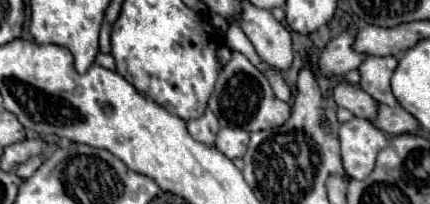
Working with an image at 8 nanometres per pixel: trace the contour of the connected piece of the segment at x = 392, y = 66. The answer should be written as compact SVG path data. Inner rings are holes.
M368 56L362 62L362 66L358 66L360 88L380 104L394 106L396 98L390 90L390 76L396 70L396 66L398 66L398 60L394 56L382 56L382 58Z

